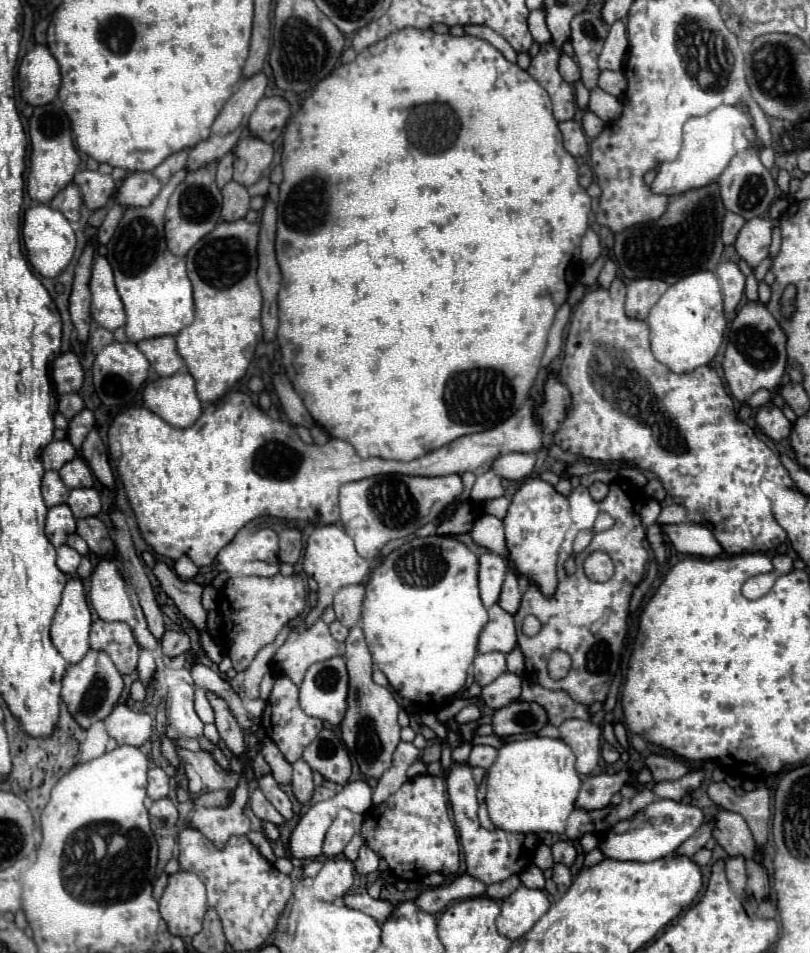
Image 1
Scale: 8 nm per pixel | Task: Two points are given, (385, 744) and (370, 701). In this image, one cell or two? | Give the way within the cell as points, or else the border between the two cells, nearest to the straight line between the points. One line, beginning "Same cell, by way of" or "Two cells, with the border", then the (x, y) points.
Same cell, by way of (380, 723)

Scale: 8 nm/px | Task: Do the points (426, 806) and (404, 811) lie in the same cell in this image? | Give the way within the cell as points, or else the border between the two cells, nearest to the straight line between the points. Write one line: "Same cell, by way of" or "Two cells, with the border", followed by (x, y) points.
Same cell, by way of (414, 806)

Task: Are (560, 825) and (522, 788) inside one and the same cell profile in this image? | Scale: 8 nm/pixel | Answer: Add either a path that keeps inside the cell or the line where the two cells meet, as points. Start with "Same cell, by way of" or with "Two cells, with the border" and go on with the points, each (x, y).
Same cell, by way of (553, 815)

